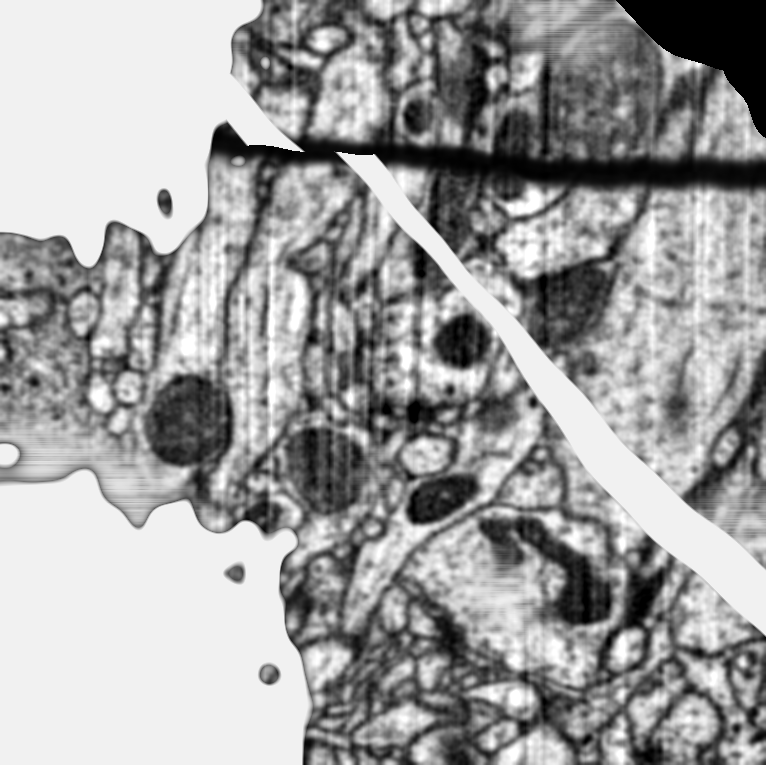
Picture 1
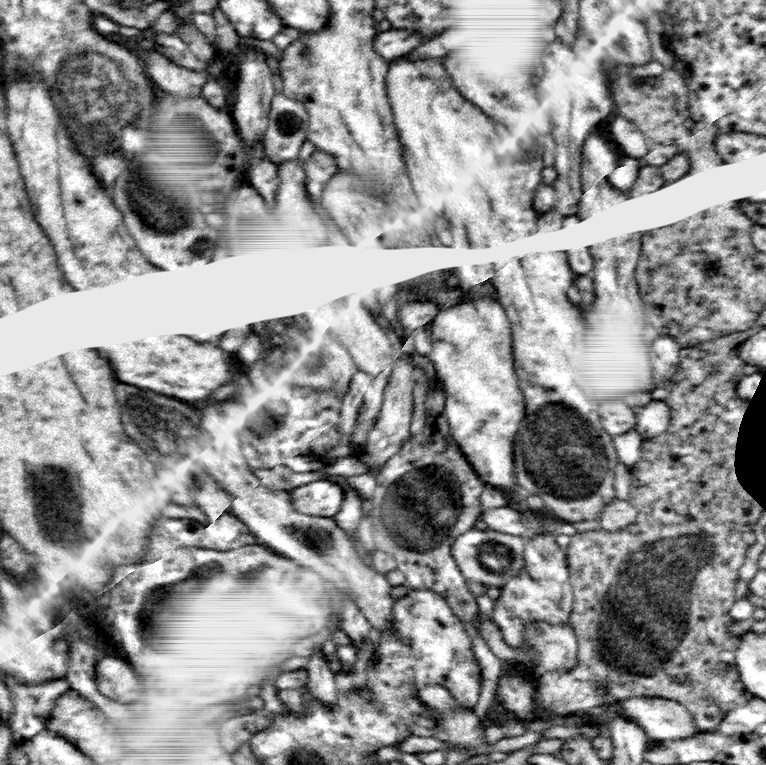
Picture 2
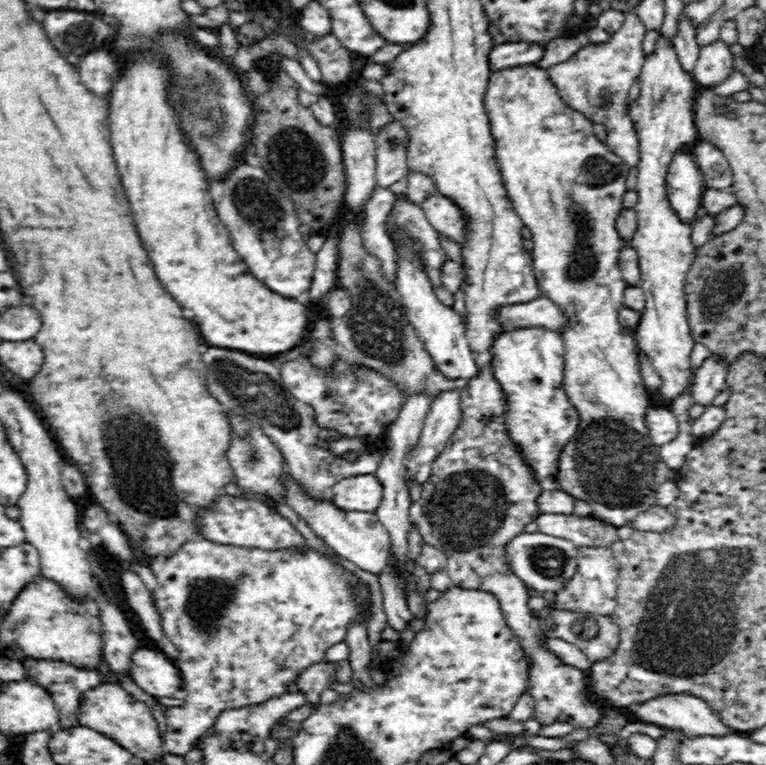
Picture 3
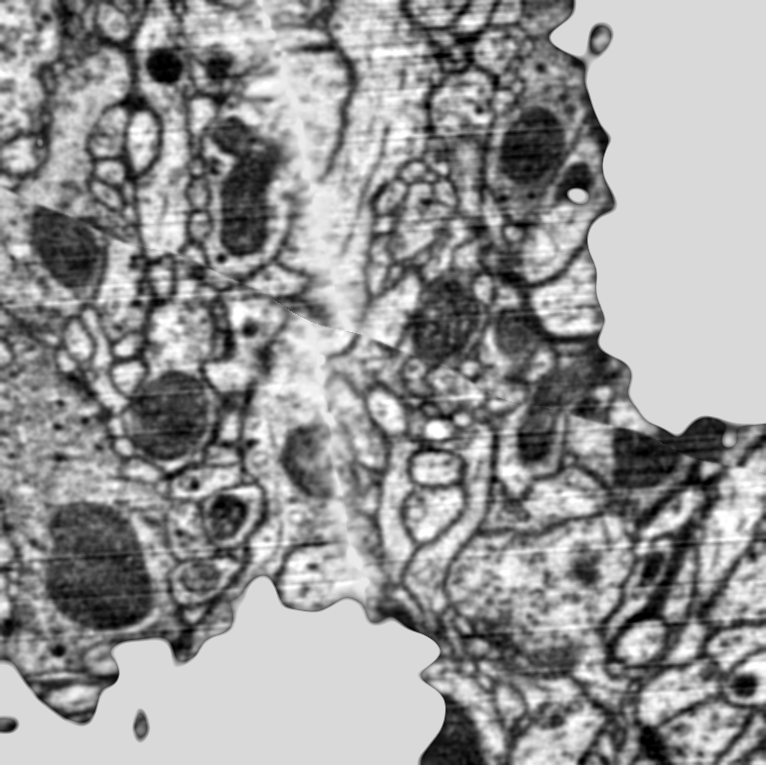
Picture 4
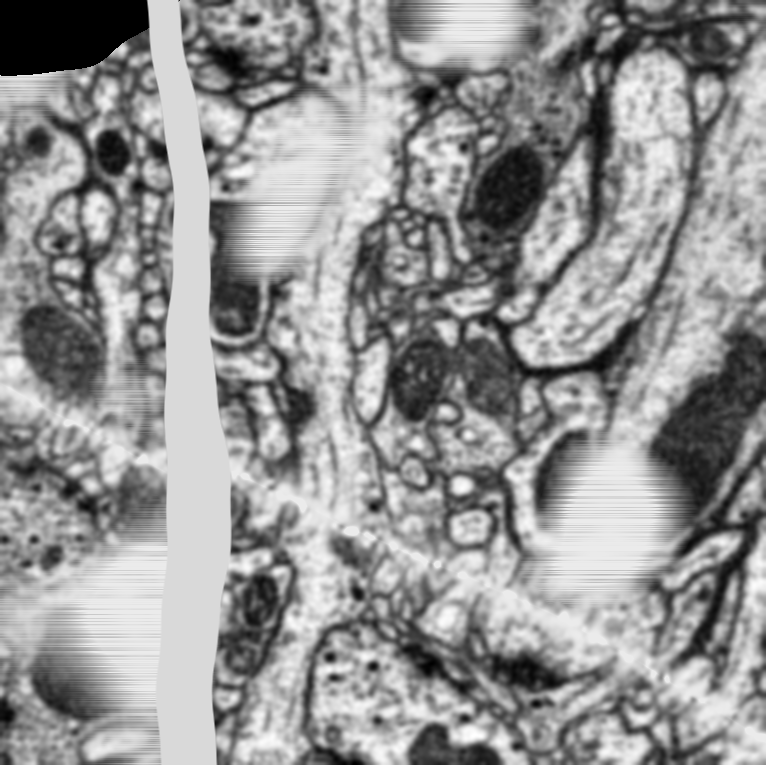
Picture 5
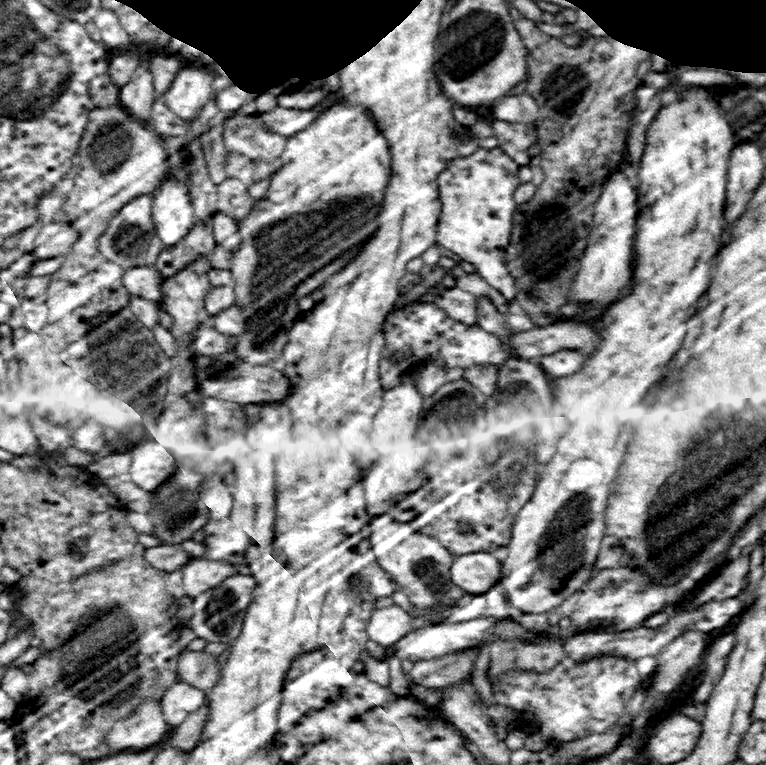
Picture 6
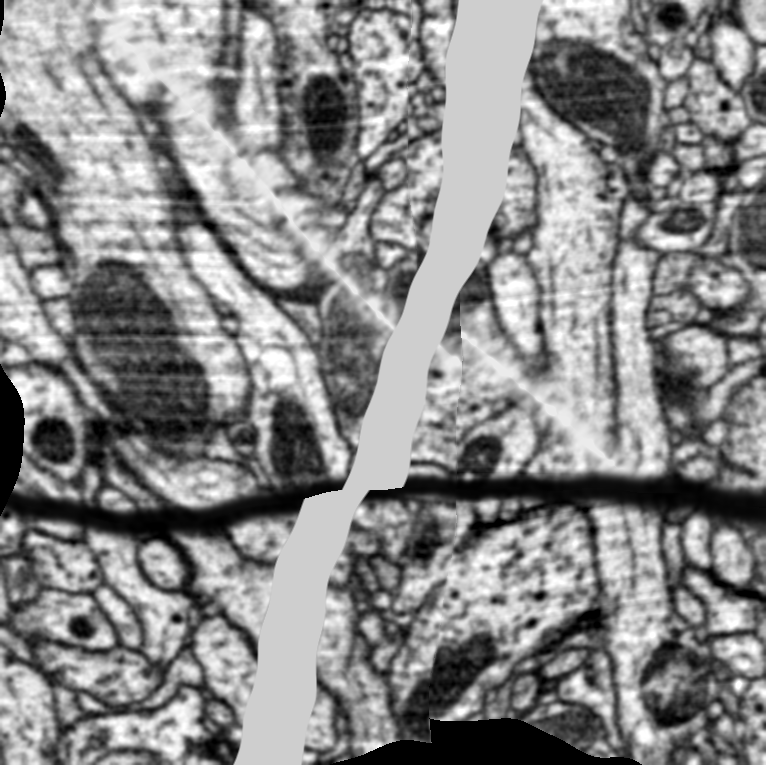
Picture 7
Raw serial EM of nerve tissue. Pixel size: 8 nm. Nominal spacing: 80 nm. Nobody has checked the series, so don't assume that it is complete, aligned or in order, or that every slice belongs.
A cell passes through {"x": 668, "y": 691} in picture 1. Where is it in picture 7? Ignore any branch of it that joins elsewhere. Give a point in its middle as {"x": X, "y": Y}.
{"x": 128, "y": 629}

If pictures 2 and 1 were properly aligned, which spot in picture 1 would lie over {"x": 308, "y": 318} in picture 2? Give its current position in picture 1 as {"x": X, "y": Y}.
{"x": 421, "y": 200}

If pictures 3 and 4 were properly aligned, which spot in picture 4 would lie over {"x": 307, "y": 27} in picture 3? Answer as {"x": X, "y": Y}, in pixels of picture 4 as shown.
{"x": 520, "y": 12}

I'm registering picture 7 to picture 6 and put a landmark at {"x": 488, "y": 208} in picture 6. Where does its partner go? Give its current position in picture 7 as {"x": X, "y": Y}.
{"x": 376, "y": 71}

